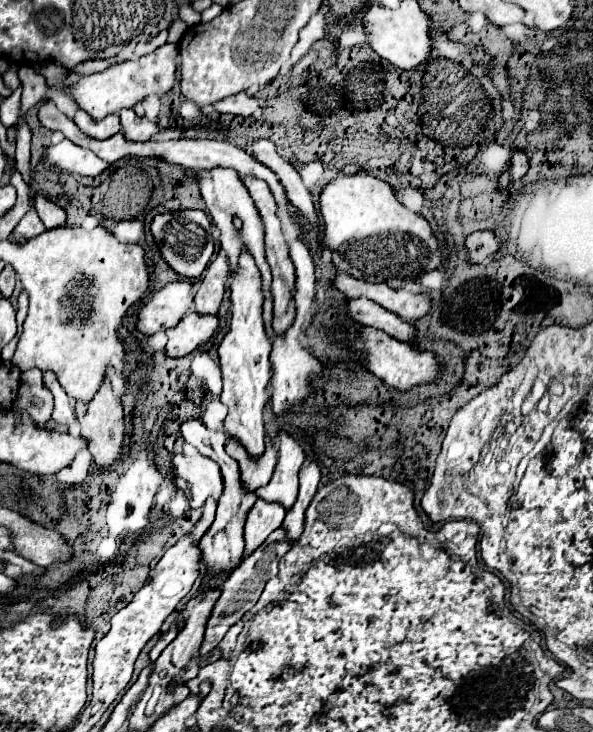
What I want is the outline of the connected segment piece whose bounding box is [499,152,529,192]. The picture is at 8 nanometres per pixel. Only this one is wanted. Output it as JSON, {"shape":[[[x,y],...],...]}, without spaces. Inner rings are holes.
{"shape":[[[515,152],[511,160],[511,168],[499,176],[499,192],[505,192],[511,182],[519,182],[529,170],[529,160],[523,152]]]}

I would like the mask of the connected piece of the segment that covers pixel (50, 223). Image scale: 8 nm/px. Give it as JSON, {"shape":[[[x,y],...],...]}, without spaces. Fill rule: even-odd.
{"shape":[[[37,194],[37,214],[47,228],[59,228],[67,220],[65,210],[57,202],[45,198],[43,194]]]}

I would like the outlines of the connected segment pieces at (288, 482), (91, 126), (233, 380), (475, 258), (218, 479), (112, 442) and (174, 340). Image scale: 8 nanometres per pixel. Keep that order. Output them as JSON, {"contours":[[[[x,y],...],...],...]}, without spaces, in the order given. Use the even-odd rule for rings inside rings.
{"contours":[[[[285,428],[279,430],[277,442],[279,442],[279,460],[277,460],[273,478],[269,480],[267,486],[255,492],[259,498],[267,502],[279,502],[285,508],[289,508],[297,496],[299,468],[305,460],[305,450],[301,448],[299,440],[293,434],[289,434]]],[[[77,110],[73,122],[87,134],[87,136],[93,136],[97,140],[103,140],[103,138],[109,138],[113,134],[119,132],[119,116],[117,114],[111,114],[103,120],[93,120],[87,112],[83,110]]],[[[241,252],[239,258],[239,272],[237,276],[229,278],[231,288],[231,330],[219,344],[219,360],[221,360],[221,372],[223,372],[223,392],[221,402],[227,404],[229,414],[225,418],[225,428],[229,436],[237,438],[251,456],[259,456],[265,450],[265,430],[263,430],[263,406],[269,400],[267,394],[267,382],[271,378],[271,340],[265,334],[263,328],[263,316],[261,316],[261,304],[263,304],[263,292],[261,292],[261,280],[259,270],[255,266],[255,260],[251,254]]],[[[477,230],[467,236],[465,246],[469,250],[469,262],[483,262],[495,256],[501,244],[493,230]]],[[[175,454],[173,464],[177,470],[177,486],[183,490],[183,478],[189,480],[189,504],[191,508],[203,508],[207,498],[215,498],[219,502],[223,494],[223,476],[219,466],[201,456],[187,456],[187,454]]],[[[105,380],[105,384],[99,388],[99,392],[89,404],[77,402],[75,412],[77,412],[79,426],[81,426],[81,436],[89,438],[89,450],[95,458],[95,464],[103,468],[111,468],[115,462],[119,462],[125,454],[125,446],[123,446],[125,418],[123,418],[123,406],[119,400],[115,400],[109,380]]],[[[191,312],[183,316],[183,320],[167,330],[167,356],[179,358],[195,352],[199,346],[203,346],[219,328],[219,316],[217,314],[197,314]]]]}

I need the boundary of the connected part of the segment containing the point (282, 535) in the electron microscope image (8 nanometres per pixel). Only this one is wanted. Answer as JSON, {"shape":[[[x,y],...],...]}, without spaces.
{"shape":[[[283,526],[279,530],[275,530],[261,546],[257,546],[249,556],[243,558],[243,562],[239,564],[239,568],[227,578],[227,582],[223,584],[223,592],[221,592],[221,598],[217,600],[213,612],[211,612],[211,618],[207,622],[207,630],[205,630],[205,636],[207,636],[207,646],[211,644],[219,644],[223,640],[223,636],[227,634],[227,630],[239,622],[247,610],[251,610],[253,604],[257,604],[267,580],[275,578],[277,572],[279,572],[279,560],[291,550],[291,544],[287,540],[287,532],[283,530]]]}

